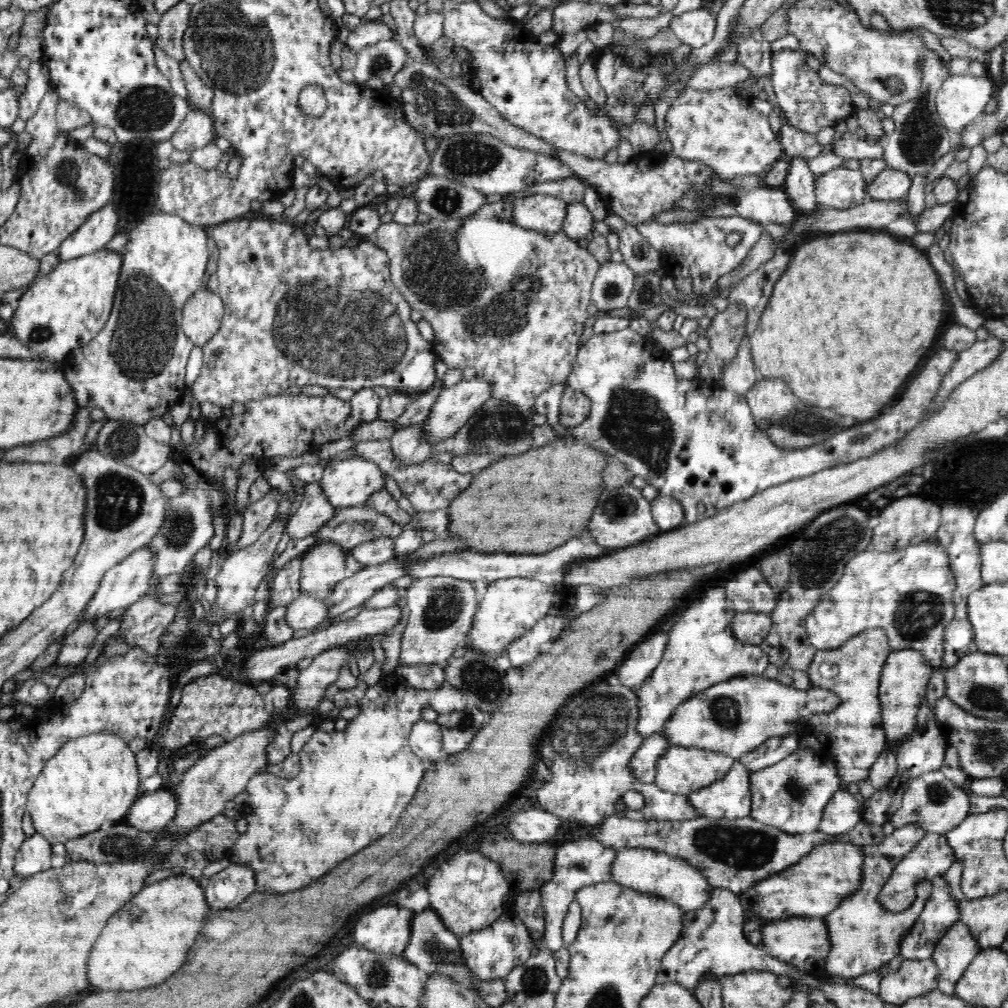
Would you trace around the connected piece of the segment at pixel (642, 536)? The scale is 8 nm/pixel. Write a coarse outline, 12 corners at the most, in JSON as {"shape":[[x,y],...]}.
{"shape":[[628,484],[600,494],[588,534],[626,548],[662,532]]}

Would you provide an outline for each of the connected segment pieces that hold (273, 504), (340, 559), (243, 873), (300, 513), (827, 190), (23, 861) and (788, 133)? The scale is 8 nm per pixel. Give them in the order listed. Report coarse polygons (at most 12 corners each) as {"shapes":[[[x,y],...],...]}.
{"shapes":[[[272,488],[243,510],[243,527],[235,550],[259,539],[278,516],[284,493]],[[316,542],[301,555],[303,594],[327,599],[346,578],[338,543]],[[231,864],[202,887],[210,910],[234,909],[257,890],[254,871]],[[319,482],[304,487],[304,500],[285,527],[306,538],[336,514]],[[860,169],[815,178],[817,203],[844,210],[868,199]],[[37,832],[26,838],[13,866],[26,879],[51,867],[52,844]],[[781,117],[778,137],[786,158],[822,154],[815,133],[798,130]]]}

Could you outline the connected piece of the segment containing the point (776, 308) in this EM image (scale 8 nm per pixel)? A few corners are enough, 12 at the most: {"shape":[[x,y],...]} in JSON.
{"shape":[[802,242],[749,338],[758,375],[876,418],[944,314],[924,250]]}

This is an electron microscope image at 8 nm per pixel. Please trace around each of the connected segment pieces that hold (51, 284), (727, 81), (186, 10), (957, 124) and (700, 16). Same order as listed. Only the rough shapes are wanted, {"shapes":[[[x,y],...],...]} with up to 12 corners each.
{"shapes":[[[122,255],[60,262],[10,320],[33,356],[65,363],[114,304]],[[738,62],[700,65],[689,89],[734,89],[751,73]],[[180,1],[157,25],[155,44],[176,64],[192,5]],[[950,74],[936,96],[954,137],[993,98],[989,75]],[[701,8],[672,18],[676,38],[700,48],[715,36],[717,18]]]}

